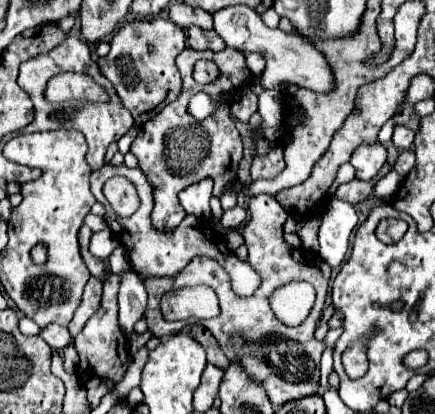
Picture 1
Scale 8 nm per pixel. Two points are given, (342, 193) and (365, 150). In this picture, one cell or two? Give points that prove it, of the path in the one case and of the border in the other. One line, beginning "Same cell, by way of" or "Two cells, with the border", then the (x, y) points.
Two cells, with the border (356, 178), (360, 181), (372, 181), (372, 179), (374, 179), (378, 175), (379, 171), (387, 163)

